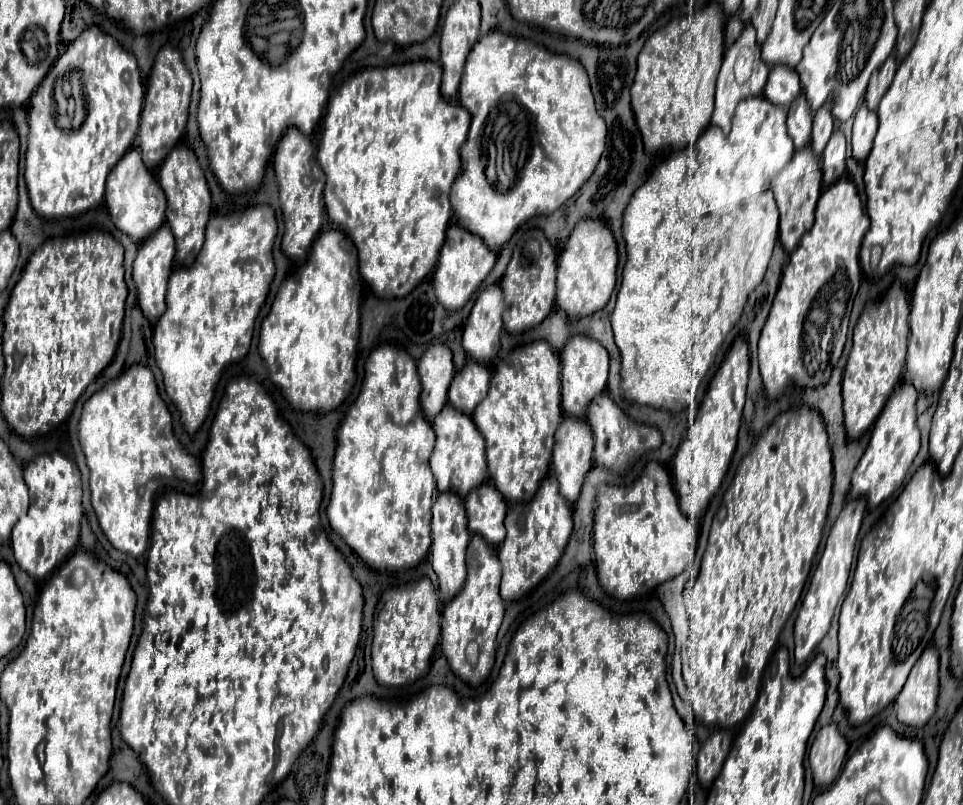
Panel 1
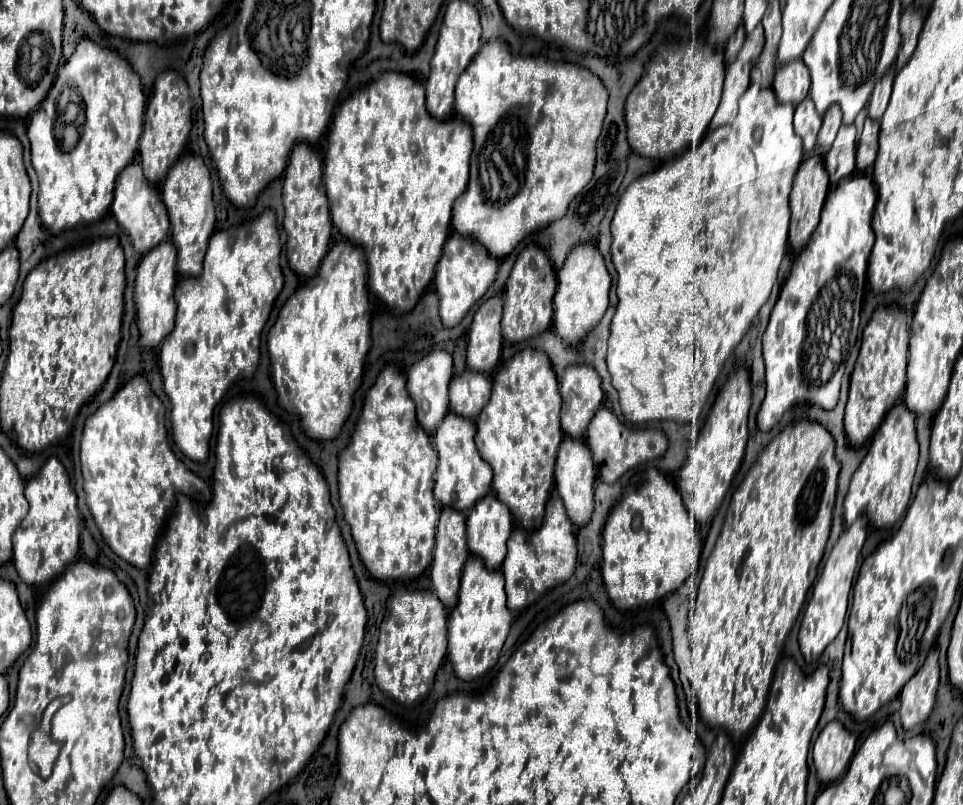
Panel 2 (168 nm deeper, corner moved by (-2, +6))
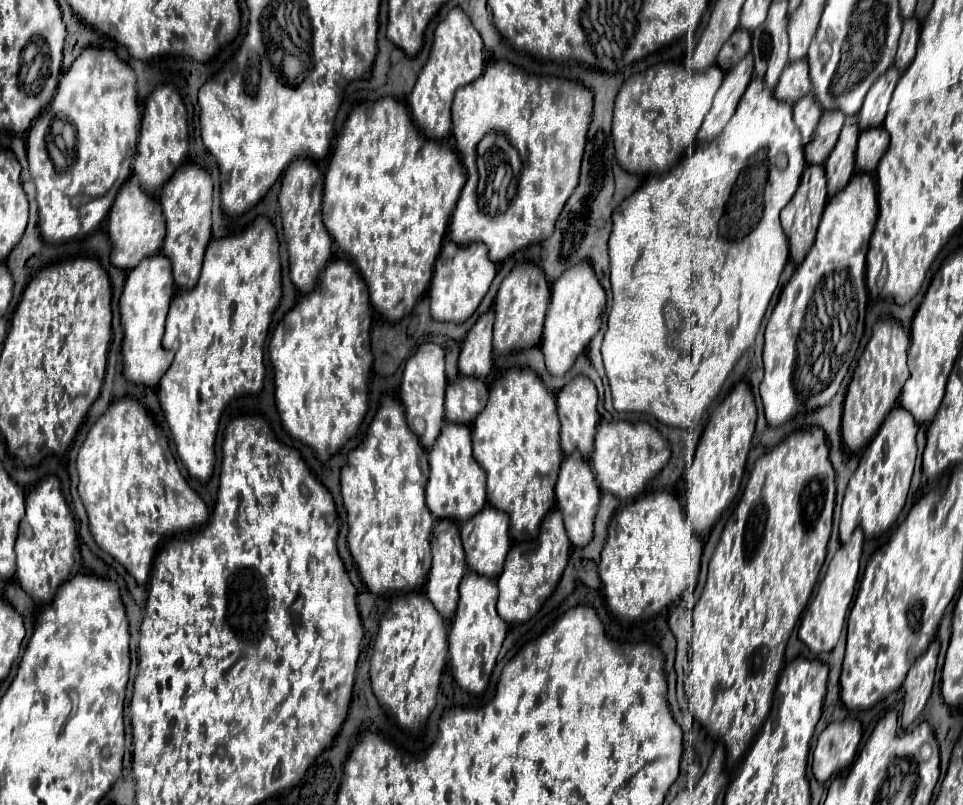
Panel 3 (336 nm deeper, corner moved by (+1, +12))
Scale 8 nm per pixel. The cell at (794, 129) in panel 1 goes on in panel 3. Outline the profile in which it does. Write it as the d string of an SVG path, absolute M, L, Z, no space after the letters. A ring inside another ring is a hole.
M807 93L801 101L797 101L793 105L793 119L795 119L795 123L803 135L803 145L809 143L809 139L811 139L811 135L819 123L821 113L823 113L823 109L817 103L813 93Z

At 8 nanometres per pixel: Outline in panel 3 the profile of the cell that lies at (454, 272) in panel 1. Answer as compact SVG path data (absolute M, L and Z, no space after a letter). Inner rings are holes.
M445 243L437 261L429 287L431 299L431 317L443 323L463 323L473 315L473 311L483 301L489 285L495 277L495 265L487 255L487 247L483 243L471 243L467 247L457 247L455 243Z

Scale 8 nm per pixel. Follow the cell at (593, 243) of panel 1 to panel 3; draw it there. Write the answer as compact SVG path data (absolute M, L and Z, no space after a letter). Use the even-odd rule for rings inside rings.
M579 263L553 283L551 303L547 309L545 323L543 323L545 329L543 329L543 339L541 339L545 365L553 377L563 377L571 369L575 359L585 351L591 337L599 331L603 311L605 311L605 291L599 285L591 265Z

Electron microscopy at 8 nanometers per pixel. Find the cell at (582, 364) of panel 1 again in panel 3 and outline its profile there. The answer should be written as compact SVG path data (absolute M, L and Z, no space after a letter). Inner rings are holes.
M575 377L567 387L563 387L557 393L557 413L559 413L559 421L561 421L561 449L565 455L573 455L579 453L583 457L583 461L589 459L591 449L593 449L593 439L595 439L595 431L599 425L599 413L597 413L597 389L593 385L593 381L589 377Z

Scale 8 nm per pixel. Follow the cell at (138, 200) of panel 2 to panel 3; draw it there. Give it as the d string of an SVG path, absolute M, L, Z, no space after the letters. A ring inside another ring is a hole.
M127 181L127 185L123 185L123 189L119 191L119 197L115 197L115 205L111 207L111 213L107 217L111 263L123 271L133 269L143 257L159 253L163 245L163 233L165 233L165 221L161 205L153 201L147 193L143 193L143 189L139 189L133 181Z

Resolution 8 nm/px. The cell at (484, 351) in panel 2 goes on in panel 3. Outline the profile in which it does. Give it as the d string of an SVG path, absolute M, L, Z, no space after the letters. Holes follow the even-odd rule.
M489 309L467 333L461 355L459 355L459 373L465 377L487 377L493 365L493 347L491 347L491 333L493 333L493 319L495 313Z

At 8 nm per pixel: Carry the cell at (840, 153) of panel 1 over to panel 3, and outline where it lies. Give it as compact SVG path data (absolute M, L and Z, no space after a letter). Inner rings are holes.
M847 117L843 131L839 135L839 141L837 141L835 149L831 151L829 159L825 161L829 197L833 197L837 191L841 191L853 177L857 139L859 139L857 117Z

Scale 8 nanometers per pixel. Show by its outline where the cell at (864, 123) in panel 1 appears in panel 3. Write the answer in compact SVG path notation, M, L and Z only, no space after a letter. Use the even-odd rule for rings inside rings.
M871 127L859 135L855 169L857 173L875 173L879 159L887 151L889 133L885 127Z

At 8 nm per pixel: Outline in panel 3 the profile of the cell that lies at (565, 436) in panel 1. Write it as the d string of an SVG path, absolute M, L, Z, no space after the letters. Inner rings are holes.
M575 453L575 457L565 457L563 459L559 479L557 479L557 487L555 487L555 495L557 495L557 507L563 511L561 515L563 515L565 529L567 529L571 545L573 547L587 545L593 537L593 521L595 521L597 507L599 507L601 489L595 481L595 475L593 475L589 463L585 463L579 457L579 453Z

